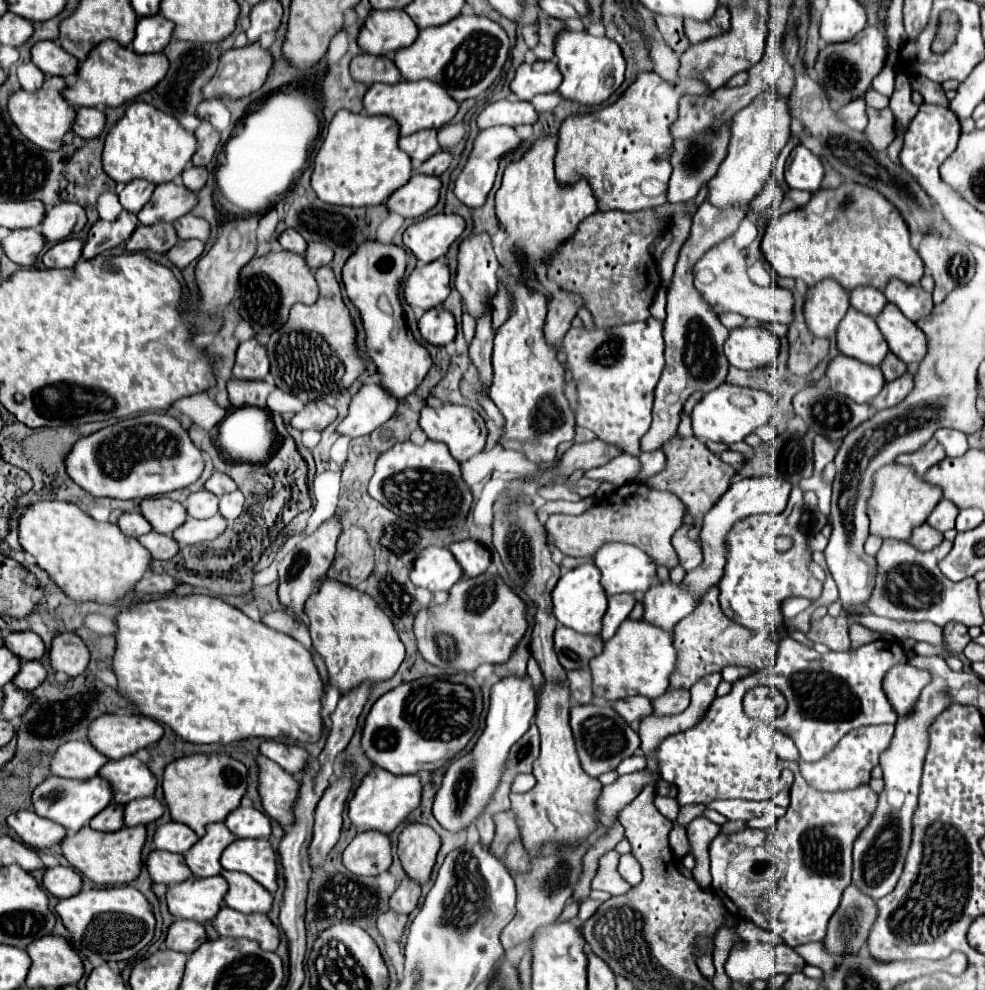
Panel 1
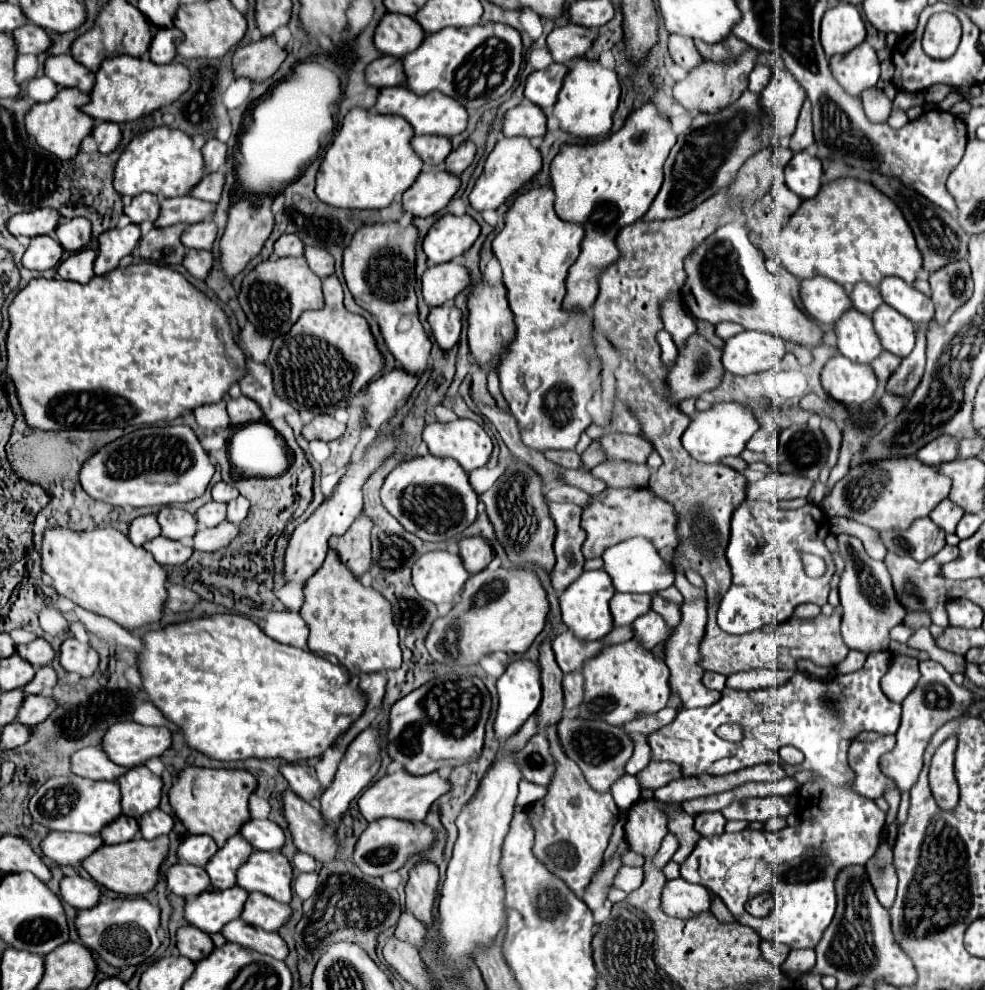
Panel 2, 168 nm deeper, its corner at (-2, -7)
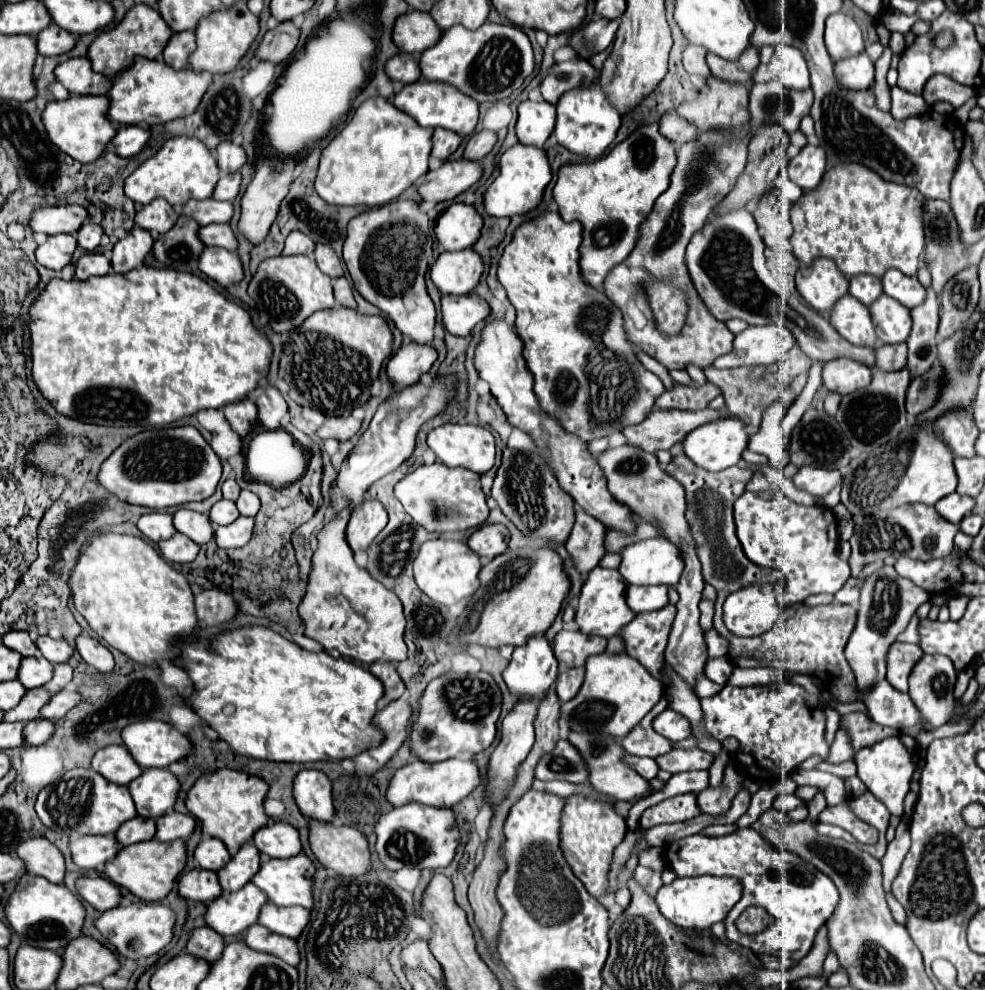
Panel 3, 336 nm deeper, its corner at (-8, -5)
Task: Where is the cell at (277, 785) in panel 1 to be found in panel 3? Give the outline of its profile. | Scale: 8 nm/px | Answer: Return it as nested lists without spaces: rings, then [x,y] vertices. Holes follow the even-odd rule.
[[[313,820],[309,822],[309,828],[311,828],[311,832],[309,832],[311,848],[317,856],[317,860],[325,868],[337,872],[339,876],[353,876],[353,878],[363,876],[371,870],[371,852],[367,846],[367,838],[359,830],[355,830],[351,826],[337,828],[335,824],[323,824],[323,822],[313,822]]]

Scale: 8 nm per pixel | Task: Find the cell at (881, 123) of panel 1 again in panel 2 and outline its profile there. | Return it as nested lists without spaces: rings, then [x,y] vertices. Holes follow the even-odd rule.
[[[871,88],[871,90],[863,92],[861,102],[863,102],[863,108],[865,108],[867,118],[869,118],[873,124],[883,124],[883,122],[887,122],[889,114],[891,114],[891,102],[887,100],[887,96],[883,96],[879,90]]]

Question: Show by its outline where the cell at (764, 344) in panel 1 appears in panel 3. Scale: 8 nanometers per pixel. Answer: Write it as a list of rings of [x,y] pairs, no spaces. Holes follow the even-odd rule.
[[[767,324],[749,326],[733,340],[733,350],[719,356],[713,366],[733,368],[733,366],[757,366],[773,364],[781,360],[795,346],[795,338],[787,326]]]

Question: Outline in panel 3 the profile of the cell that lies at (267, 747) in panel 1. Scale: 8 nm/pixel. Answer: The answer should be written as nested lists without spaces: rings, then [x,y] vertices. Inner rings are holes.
[[[301,770],[293,786],[295,802],[307,820],[333,822],[335,808],[331,800],[331,780],[319,770]]]

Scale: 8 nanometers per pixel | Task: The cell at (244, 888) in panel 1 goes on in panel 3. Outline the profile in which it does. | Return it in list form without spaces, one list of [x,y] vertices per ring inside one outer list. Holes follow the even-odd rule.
[[[273,902],[261,910],[261,926],[269,928],[275,934],[287,936],[287,938],[299,938],[305,926],[309,924],[311,912],[301,908],[301,906],[289,906],[289,908],[279,908]]]

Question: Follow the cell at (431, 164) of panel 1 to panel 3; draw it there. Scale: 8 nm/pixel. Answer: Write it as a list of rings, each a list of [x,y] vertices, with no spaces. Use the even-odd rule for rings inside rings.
[[[481,130],[481,132],[471,136],[463,156],[469,158],[469,160],[481,160],[481,158],[485,158],[493,150],[495,144],[497,144],[497,132]]]

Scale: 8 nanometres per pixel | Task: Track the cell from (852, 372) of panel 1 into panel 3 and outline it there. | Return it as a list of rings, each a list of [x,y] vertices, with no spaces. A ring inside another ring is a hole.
[[[835,358],[823,366],[823,384],[831,392],[851,394],[871,382],[871,368],[851,358]]]

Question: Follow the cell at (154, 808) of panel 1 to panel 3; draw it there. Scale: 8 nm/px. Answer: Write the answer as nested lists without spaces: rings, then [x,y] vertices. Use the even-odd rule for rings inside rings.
[[[171,810],[171,812],[167,812],[165,816],[161,816],[157,820],[157,834],[155,834],[155,838],[161,840],[161,842],[173,842],[177,838],[187,840],[193,834],[195,826],[197,826],[197,822],[195,822],[193,816],[179,814],[179,812]]]

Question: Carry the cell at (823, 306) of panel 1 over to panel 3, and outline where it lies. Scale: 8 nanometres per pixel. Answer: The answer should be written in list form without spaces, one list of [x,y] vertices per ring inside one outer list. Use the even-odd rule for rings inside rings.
[[[815,258],[809,266],[799,266],[795,274],[797,290],[815,310],[831,310],[849,292],[849,280],[829,258]]]

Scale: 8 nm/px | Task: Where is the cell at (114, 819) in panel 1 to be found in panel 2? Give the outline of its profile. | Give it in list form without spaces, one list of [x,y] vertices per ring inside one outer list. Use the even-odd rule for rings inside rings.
[[[121,814],[117,820],[113,820],[111,824],[107,824],[101,830],[101,838],[105,844],[119,844],[119,842],[127,842],[127,840],[135,838],[137,832],[139,832],[137,820]]]

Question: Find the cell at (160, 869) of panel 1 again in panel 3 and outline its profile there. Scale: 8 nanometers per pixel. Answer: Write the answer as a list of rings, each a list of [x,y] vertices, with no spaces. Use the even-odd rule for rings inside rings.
[[[191,870],[179,878],[179,894],[195,902],[213,902],[221,896],[221,886],[215,872]]]

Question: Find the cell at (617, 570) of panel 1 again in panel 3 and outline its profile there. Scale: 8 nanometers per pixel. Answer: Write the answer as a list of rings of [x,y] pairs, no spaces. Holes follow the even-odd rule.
[[[663,536],[629,544],[621,556],[623,562],[619,572],[629,584],[671,586],[679,582],[683,572],[683,558],[679,548]]]

